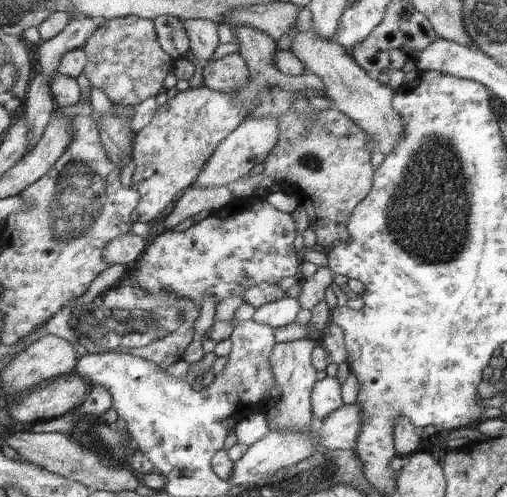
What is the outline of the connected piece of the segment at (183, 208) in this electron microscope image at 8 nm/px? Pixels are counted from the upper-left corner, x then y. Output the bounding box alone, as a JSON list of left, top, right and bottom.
[157,186,234,230]

